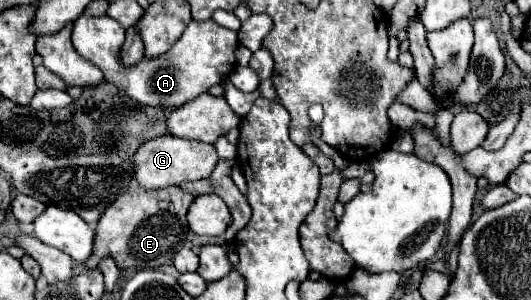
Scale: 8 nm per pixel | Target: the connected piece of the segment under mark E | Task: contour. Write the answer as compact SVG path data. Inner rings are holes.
M140 186L128 188L98 218L92 254L86 262L80 264L80 268L94 270L106 256L110 256L120 270L146 270L170 264L174 260L174 254L182 248L182 242L186 240L186 212L192 200L194 196L188 196L178 186L156 192L144 192L144 188Z

